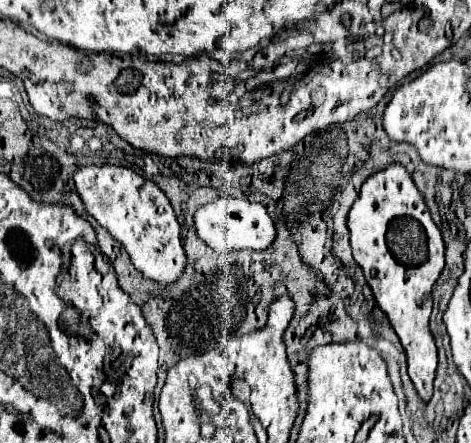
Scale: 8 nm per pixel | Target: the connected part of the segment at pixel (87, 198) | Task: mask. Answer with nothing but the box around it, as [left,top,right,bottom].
[75,164,187,290]

